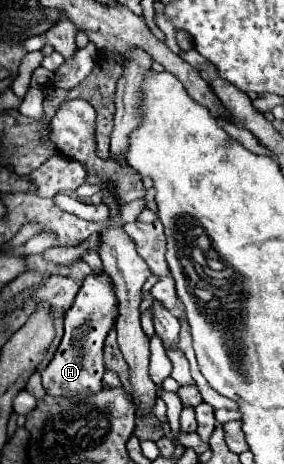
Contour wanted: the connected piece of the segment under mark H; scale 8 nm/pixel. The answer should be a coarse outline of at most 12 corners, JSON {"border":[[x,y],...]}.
{"border":[[89,274],[41,372],[51,396],[103,384],[103,342],[117,318],[113,282]]}

